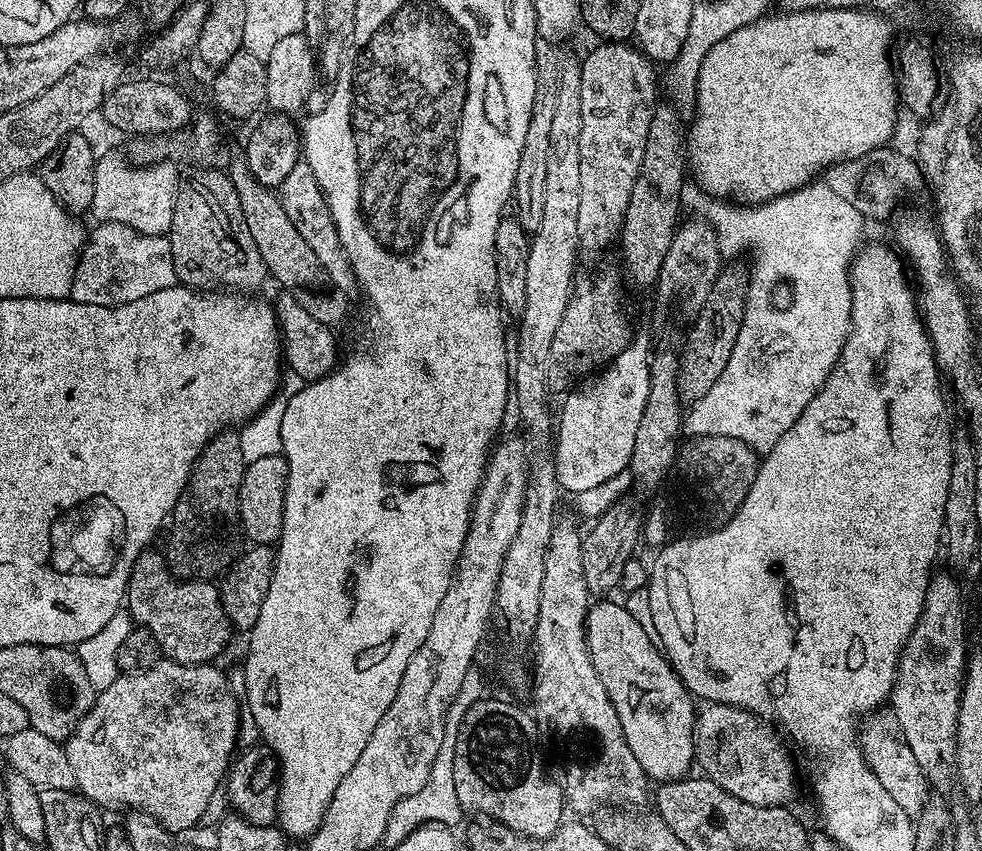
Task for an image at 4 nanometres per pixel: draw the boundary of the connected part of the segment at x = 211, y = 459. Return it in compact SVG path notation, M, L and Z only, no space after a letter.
M225 430L218 433L212 441L202 450L202 454L196 459L196 465L192 468L192 474L188 478L188 484L184 493L178 498L170 517L172 533L168 536L168 552L166 551L166 563L173 573L180 578L193 580L212 580L219 577L222 570L227 569L233 560L242 555L240 540L240 487L246 463L239 446L239 431Z

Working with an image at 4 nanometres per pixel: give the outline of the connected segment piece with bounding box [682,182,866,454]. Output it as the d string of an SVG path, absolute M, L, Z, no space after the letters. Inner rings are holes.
M824 182L807 184L805 188L800 188L796 192L779 196L773 200L767 200L765 204L745 206L728 202L723 205L723 208L714 211L713 219L716 225L712 227L716 231L721 253L728 257L736 256L739 252L752 252L752 272L750 268L748 297L744 303L744 321L742 322L742 330L738 332L738 342L734 346L734 354L730 354L730 362L726 362L726 370L722 370L722 378L718 378L718 382L714 382L714 386L710 386L708 393L698 401L700 412L694 413L693 416L685 415L683 417L682 428L692 438L698 436L738 438L742 442L751 444L752 449L758 454L766 454L774 446L774 442L778 442L778 438L782 438L782 434L786 434L786 430L790 430L790 426L794 426L794 422L798 422L802 410L806 410L806 406L810 406L810 402L820 393L821 386L824 385L826 378L832 373L834 366L840 360L840 351L844 349L848 331L852 328L850 269L852 260L856 257L856 253L860 251L862 241L865 239L863 236L866 219L862 213L854 210L853 206L850 206L850 203L841 198L840 195L834 194L834 191L830 190L830 186Z

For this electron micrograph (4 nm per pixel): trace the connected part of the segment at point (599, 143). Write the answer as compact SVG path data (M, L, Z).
M600 42L597 45L585 60L579 61L582 78L582 138L578 138L578 167L582 191L578 205L578 242L580 252L588 256L604 252L611 244L613 247L617 243L624 215L630 206L630 194L634 194L634 182L638 182L642 158L646 154L652 112L658 103L657 69L639 47L628 42Z

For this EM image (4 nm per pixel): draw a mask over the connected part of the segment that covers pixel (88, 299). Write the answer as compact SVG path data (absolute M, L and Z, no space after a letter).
M97 223L96 229L89 231L86 243L80 250L80 261L74 270L71 299L90 306L110 306L138 302L138 298L146 298L146 294L154 294L157 290L166 290L177 283L174 270L174 254L170 254L170 242L167 235L151 236L138 230L130 230L130 226L121 224Z

